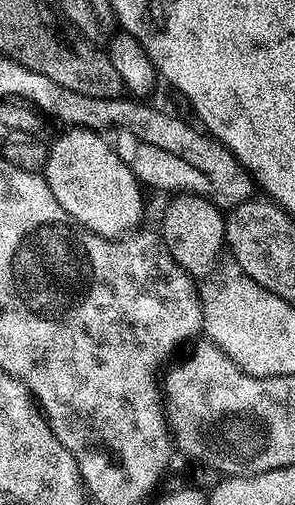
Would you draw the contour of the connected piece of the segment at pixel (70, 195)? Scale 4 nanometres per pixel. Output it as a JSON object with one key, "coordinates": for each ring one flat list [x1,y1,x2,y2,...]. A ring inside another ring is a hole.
{"coordinates":[[85,129,67,130,67,135,62,135,48,147,44,178,46,184,52,189,56,201,60,201,62,208,80,225,90,231,107,237,122,237,133,232,142,215,143,188,138,178,128,169,128,165,114,152,108,144,95,133]]}

